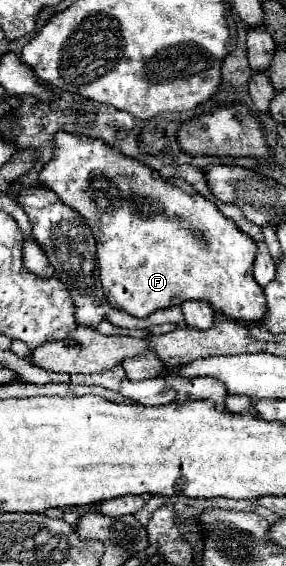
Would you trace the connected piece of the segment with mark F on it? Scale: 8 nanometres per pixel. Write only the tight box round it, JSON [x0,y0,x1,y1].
[38,131,266,323]

